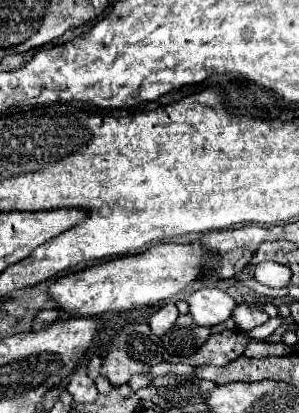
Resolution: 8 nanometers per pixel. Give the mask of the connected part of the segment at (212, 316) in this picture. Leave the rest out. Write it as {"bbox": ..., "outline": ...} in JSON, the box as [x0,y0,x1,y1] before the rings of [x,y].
{"bbox":[186,289,236,327],"outline":[[[220,289],[194,291],[186,301],[190,305],[190,315],[202,327],[216,327],[224,323],[236,305],[236,301]]]}

